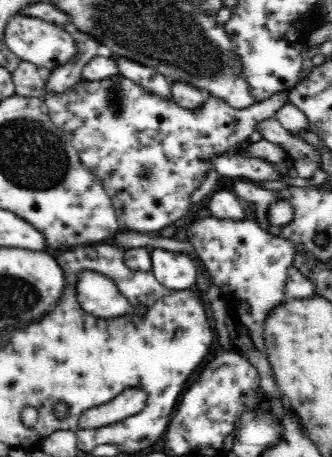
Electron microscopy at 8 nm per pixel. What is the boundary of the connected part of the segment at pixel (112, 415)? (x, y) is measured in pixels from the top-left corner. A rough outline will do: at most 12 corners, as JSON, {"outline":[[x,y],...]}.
{"outline":[[128,387],[110,403],[86,409],[78,429],[136,417],[148,395]]}

